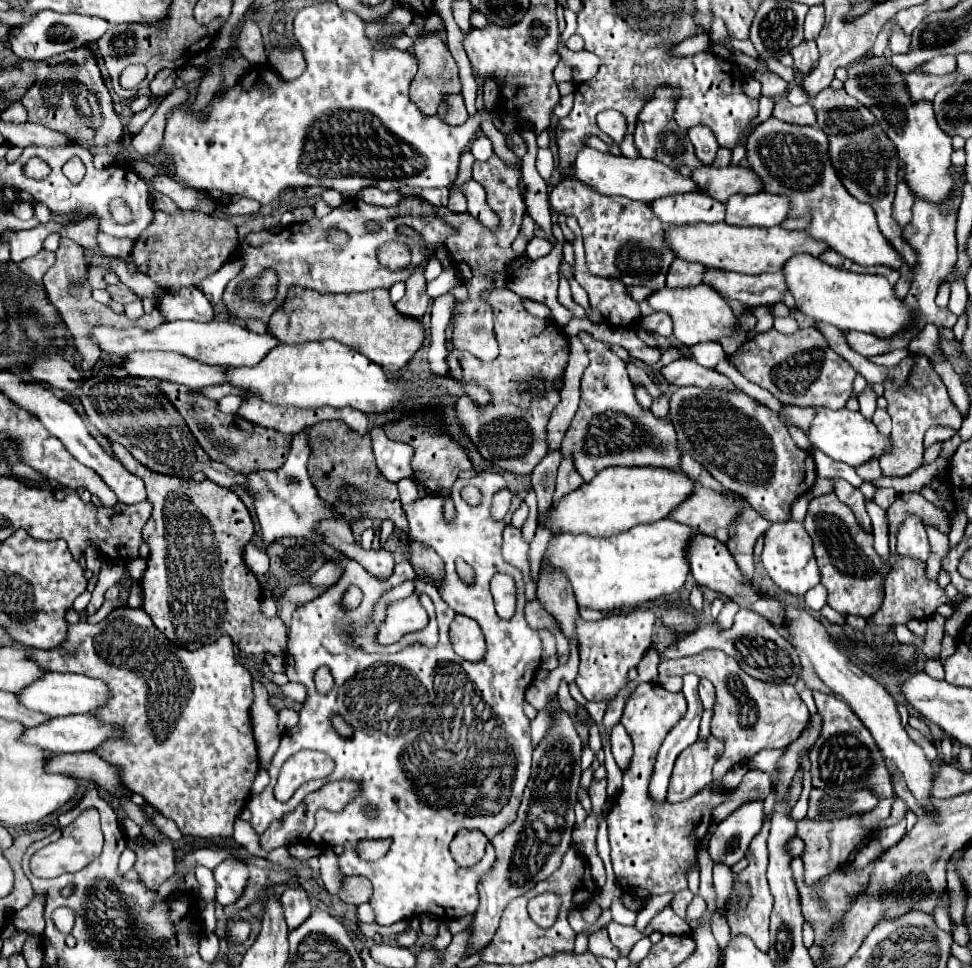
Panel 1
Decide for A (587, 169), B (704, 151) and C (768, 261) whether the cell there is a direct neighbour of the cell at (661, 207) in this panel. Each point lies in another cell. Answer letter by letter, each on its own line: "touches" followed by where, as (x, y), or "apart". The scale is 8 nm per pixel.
A: touches (676, 194)
B: apart
C: touches (696, 222)

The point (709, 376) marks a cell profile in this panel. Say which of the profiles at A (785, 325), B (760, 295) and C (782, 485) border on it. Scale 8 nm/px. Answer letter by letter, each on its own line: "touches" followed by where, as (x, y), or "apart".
A: apart
B: apart
C: touches (707, 389)

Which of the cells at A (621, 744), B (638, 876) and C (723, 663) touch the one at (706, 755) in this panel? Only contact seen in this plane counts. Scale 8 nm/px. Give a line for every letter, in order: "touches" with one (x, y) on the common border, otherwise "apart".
A: apart
B: touches (690, 797)
C: touches (719, 756)

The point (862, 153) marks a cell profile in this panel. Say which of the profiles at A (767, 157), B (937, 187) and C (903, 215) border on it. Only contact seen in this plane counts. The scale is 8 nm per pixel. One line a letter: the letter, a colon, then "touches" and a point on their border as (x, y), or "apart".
A: touches (860, 200)
B: touches (890, 140)
C: touches (892, 206)

